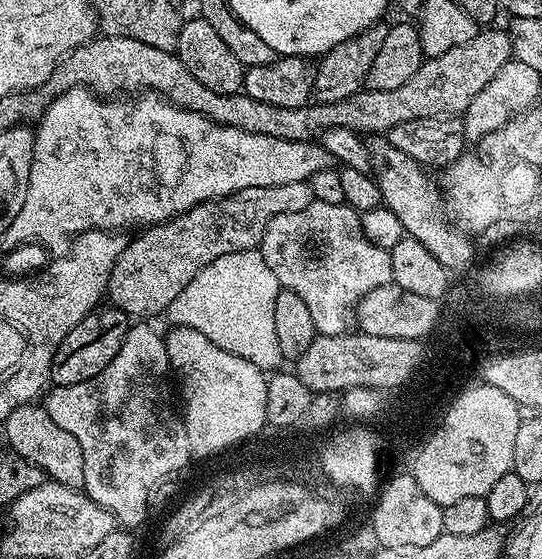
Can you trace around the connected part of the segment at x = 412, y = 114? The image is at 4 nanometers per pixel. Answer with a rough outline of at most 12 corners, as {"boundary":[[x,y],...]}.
{"boundary":[[505,27],[423,59],[396,90],[321,109],[327,125],[386,134],[458,116],[514,54]]}

